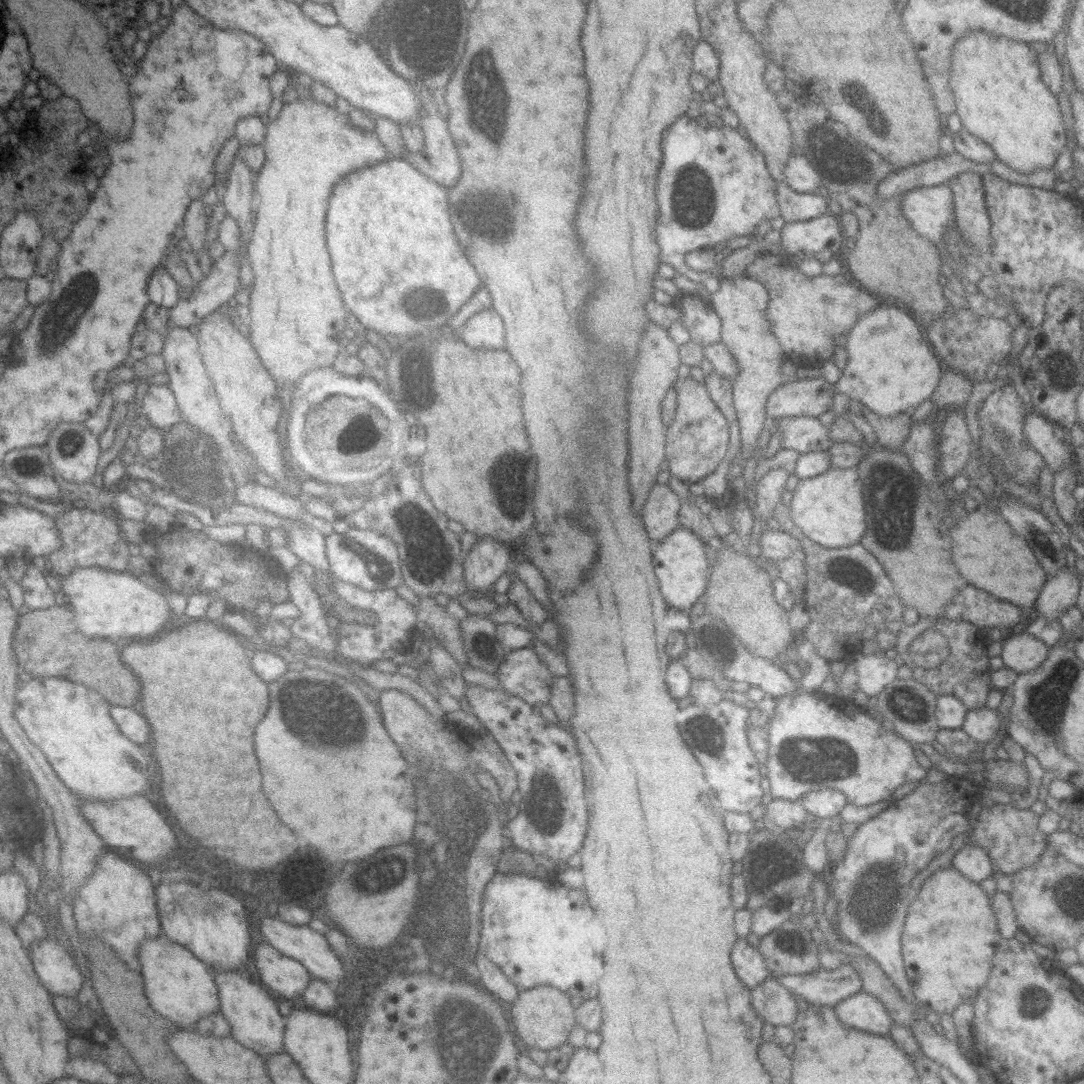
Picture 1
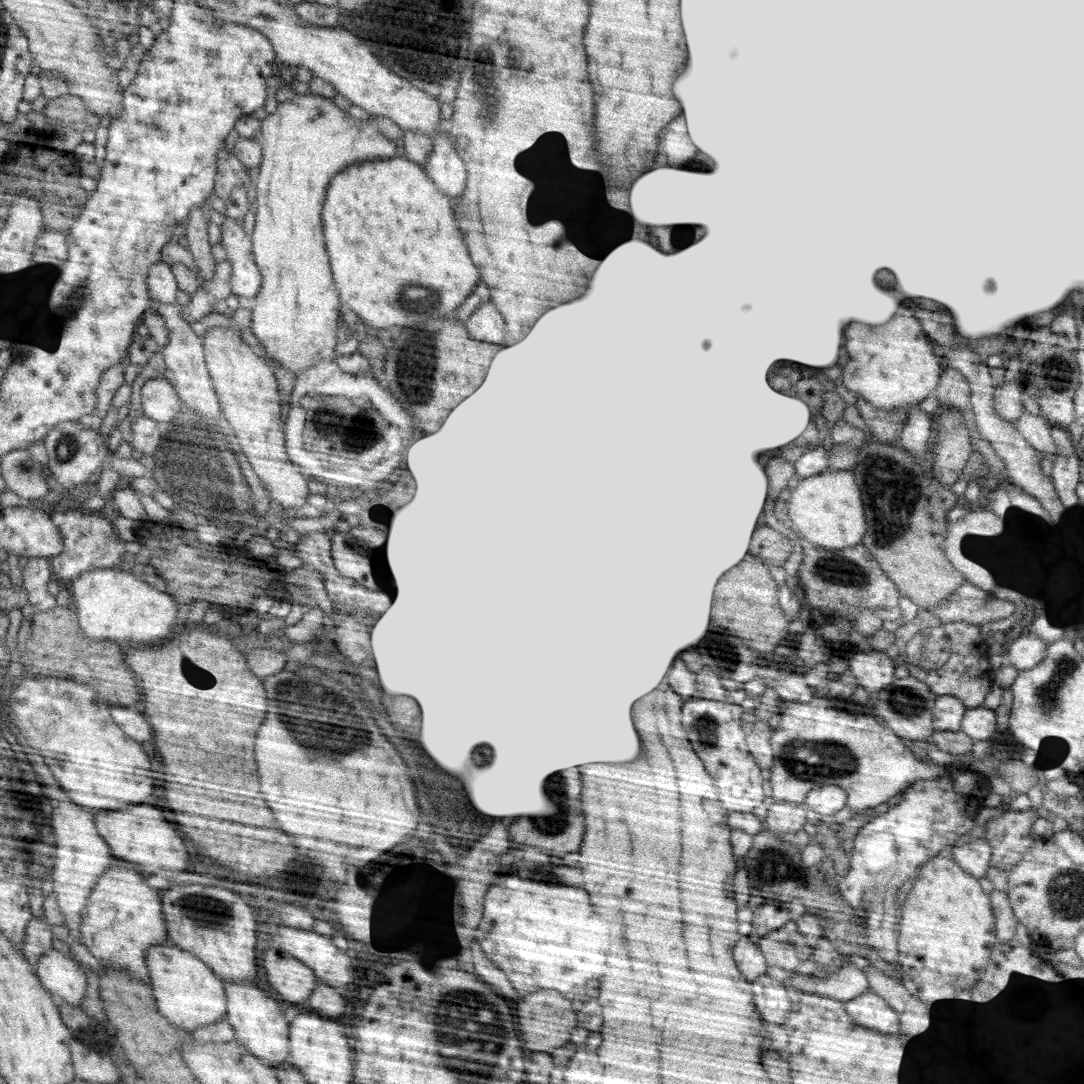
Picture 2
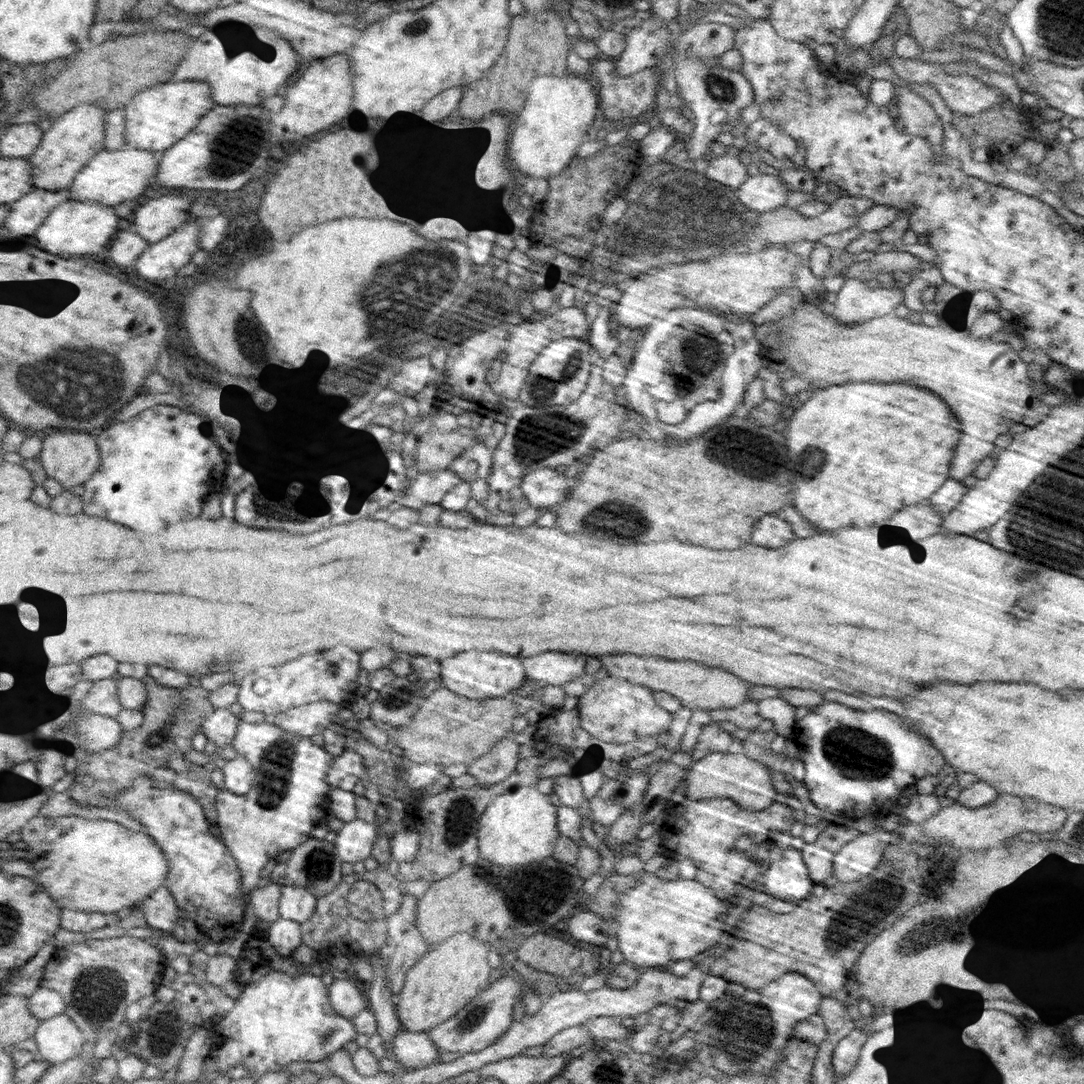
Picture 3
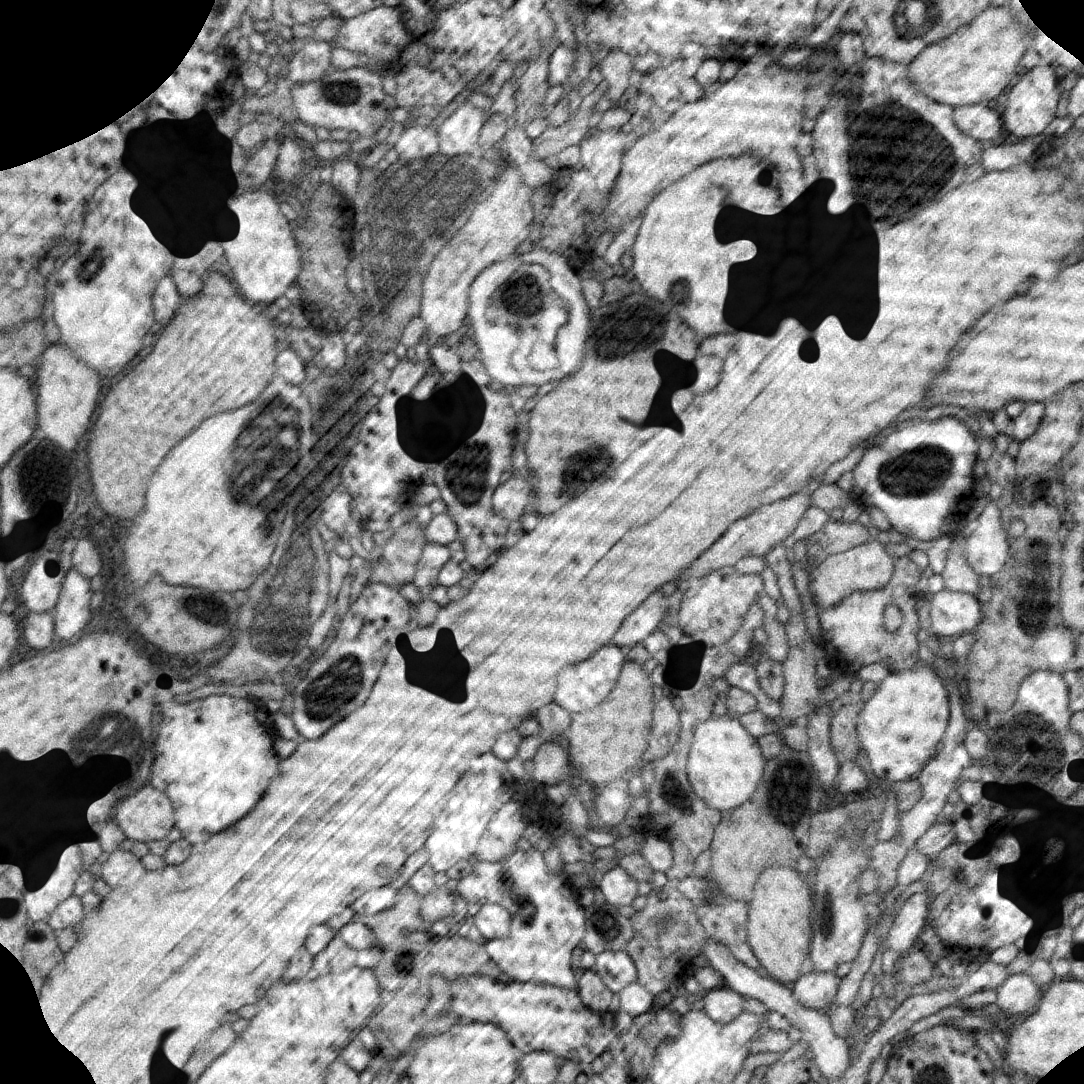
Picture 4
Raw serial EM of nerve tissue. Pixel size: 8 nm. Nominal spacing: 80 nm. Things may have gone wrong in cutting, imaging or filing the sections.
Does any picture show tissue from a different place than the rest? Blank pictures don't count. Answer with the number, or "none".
none

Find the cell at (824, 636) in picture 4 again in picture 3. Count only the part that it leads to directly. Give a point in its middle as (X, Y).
(705, 832)

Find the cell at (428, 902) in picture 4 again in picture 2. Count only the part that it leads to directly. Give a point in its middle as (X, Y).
(780, 817)

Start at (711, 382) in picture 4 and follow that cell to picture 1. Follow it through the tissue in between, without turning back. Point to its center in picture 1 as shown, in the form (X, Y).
(484, 331)

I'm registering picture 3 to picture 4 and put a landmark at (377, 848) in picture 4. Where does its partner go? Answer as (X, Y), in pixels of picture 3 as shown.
(210, 645)

